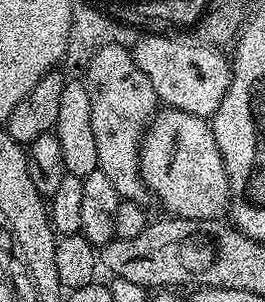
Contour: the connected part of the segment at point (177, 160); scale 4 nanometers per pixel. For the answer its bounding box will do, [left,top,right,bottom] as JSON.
[140,107,230,220]

